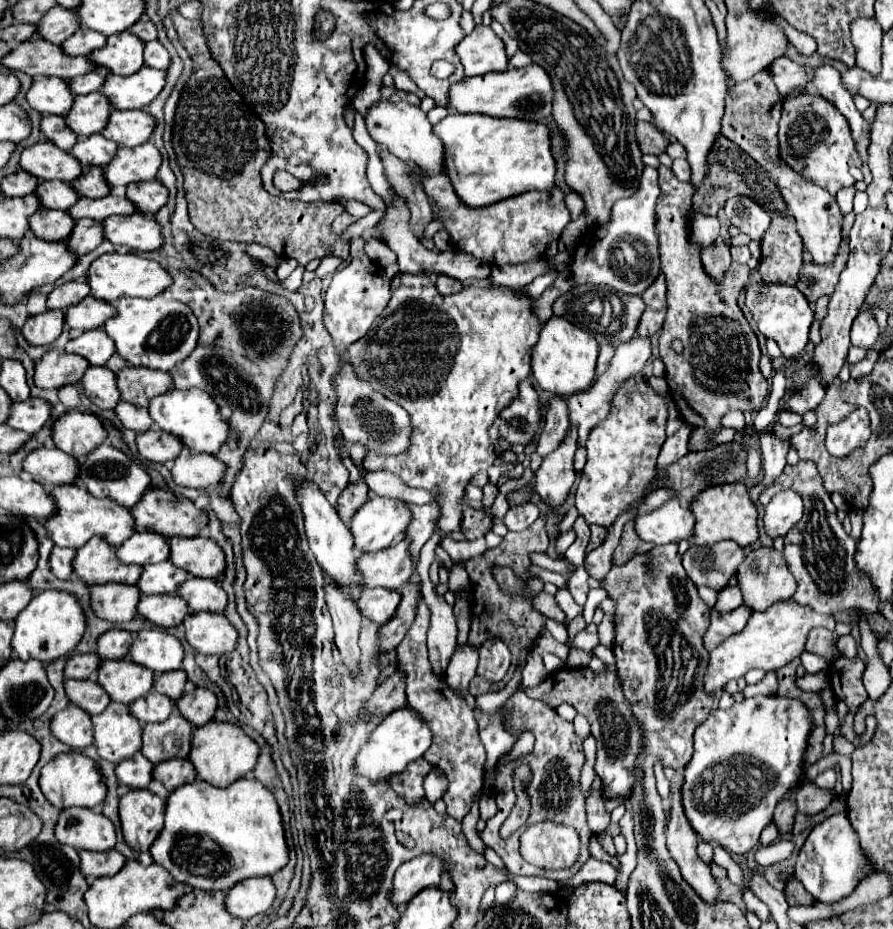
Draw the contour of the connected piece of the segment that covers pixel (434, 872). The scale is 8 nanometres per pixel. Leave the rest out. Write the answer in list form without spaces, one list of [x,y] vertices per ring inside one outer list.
[[[422,854],[402,864],[394,874],[394,886],[390,890],[392,906],[402,910],[408,904],[408,900],[412,900],[420,890],[438,886],[442,870],[444,862],[430,854]]]

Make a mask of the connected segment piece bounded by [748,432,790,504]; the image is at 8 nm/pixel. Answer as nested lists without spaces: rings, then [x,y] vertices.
[[[764,432],[758,436],[760,440],[760,448],[762,448],[762,480],[758,484],[754,484],[748,494],[750,500],[754,504],[758,504],[758,498],[762,494],[762,490],[766,490],[766,486],[770,486],[770,482],[774,482],[774,478],[778,478],[778,474],[782,474],[784,466],[786,466],[786,454],[790,444],[788,442],[780,442],[772,436],[772,432]]]

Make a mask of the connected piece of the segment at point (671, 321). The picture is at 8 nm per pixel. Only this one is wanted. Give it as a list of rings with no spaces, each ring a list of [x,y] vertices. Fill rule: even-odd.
[[[658,170],[660,198],[656,206],[662,272],[668,284],[668,314],[660,336],[660,358],[666,366],[666,382],[672,398],[690,426],[704,426],[712,432],[720,430],[720,418],[730,410],[758,412],[768,396],[768,382],[758,370],[760,348],[756,334],[748,326],[742,310],[738,308],[738,292],[750,268],[734,264],[734,278],[714,282],[706,276],[700,252],[690,244],[686,232],[688,208],[692,206],[692,184],[676,180],[672,170]],[[678,338],[684,342],[684,352],[676,354],[670,342]]]

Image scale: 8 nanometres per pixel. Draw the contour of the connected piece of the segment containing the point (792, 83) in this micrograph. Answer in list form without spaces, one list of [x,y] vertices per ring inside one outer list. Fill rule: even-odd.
[[[782,56],[782,58],[776,58],[770,66],[768,66],[770,74],[772,74],[772,80],[778,88],[778,92],[782,94],[782,98],[796,86],[806,86],[808,84],[808,76],[806,76],[806,70],[804,66],[796,64],[794,60]]]

